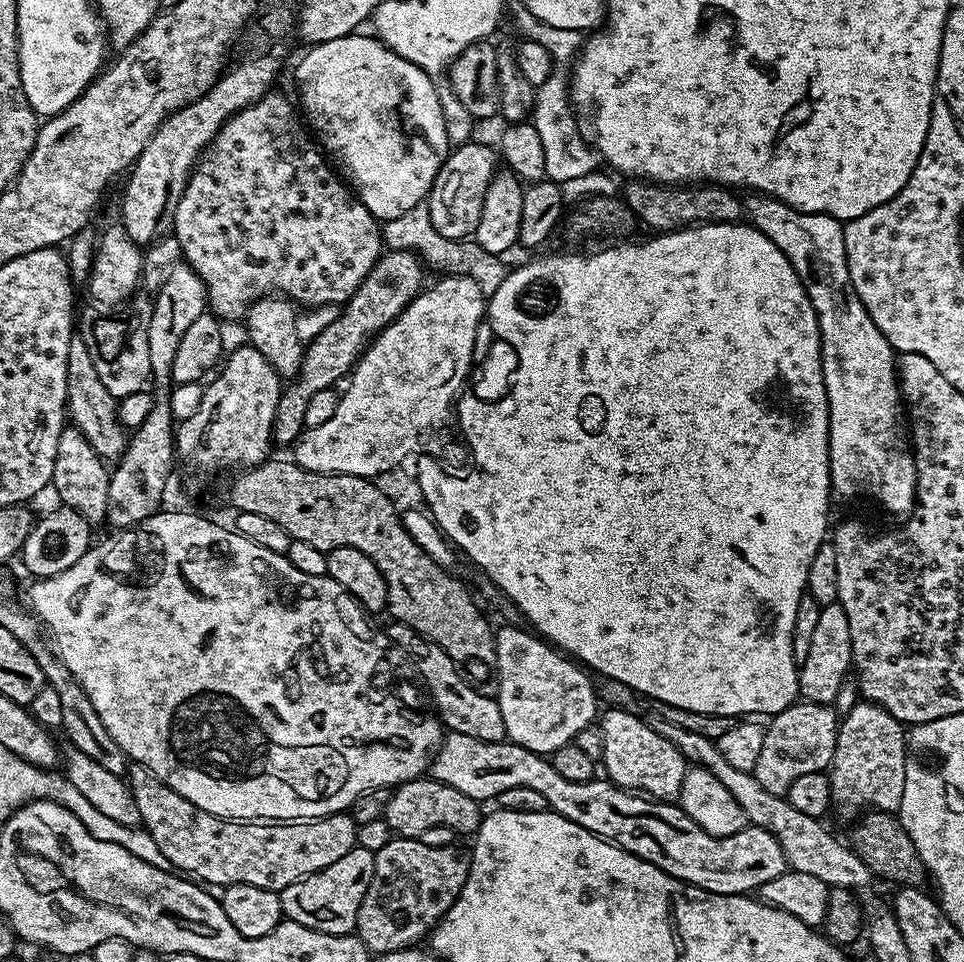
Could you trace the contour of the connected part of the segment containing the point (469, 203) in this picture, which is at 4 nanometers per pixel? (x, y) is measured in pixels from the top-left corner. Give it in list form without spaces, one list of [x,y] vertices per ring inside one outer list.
[[[464,144],[449,151],[448,159],[444,162],[444,173],[437,176],[436,183],[426,197],[430,223],[443,238],[467,240],[475,237],[487,187],[498,171],[496,160],[498,164],[497,149],[488,144]]]

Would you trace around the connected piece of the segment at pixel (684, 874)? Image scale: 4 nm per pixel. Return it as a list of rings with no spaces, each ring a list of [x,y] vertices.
[[[448,732],[445,735],[444,745],[435,749],[430,760],[431,779],[438,782],[446,782],[454,786],[454,790],[462,790],[469,798],[481,802],[495,801],[502,790],[510,790],[513,786],[526,786],[530,790],[542,794],[546,798],[549,809],[560,816],[570,818],[570,822],[578,822],[586,830],[590,830],[596,836],[624,848],[630,854],[658,866],[666,874],[678,878],[683,884],[693,884],[707,892],[713,892],[719,896],[743,896],[759,890],[766,882],[778,878],[788,868],[788,862],[783,856],[782,846],[774,834],[768,833],[762,828],[749,826],[738,830],[738,834],[729,836],[711,836],[690,818],[690,814],[683,812],[676,802],[654,800],[644,794],[637,794],[629,789],[620,788],[607,778],[593,778],[586,782],[570,782],[562,778],[558,770],[554,770],[551,759],[547,755],[526,750],[526,746],[513,744],[505,738],[498,742],[486,742],[478,738],[470,738],[470,734],[458,734]]]

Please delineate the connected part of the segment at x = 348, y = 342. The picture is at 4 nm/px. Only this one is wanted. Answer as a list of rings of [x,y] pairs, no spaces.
[[[385,251],[370,274],[366,274],[358,290],[354,290],[347,304],[340,308],[338,318],[334,318],[334,322],[330,322],[330,326],[326,326],[322,334],[307,341],[299,375],[289,383],[292,384],[289,388],[287,385],[280,393],[276,421],[272,427],[277,445],[295,445],[301,432],[305,431],[304,419],[310,398],[314,398],[318,390],[339,385],[339,380],[343,381],[355,369],[356,361],[363,356],[370,341],[386,325],[394,322],[414,297],[420,295],[426,284],[424,272],[426,273],[425,265],[415,251]]]

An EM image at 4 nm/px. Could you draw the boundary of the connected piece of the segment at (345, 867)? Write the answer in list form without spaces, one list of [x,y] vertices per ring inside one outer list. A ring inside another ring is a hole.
[[[359,846],[350,849],[346,854],[342,854],[342,858],[338,858],[338,862],[333,862],[331,866],[304,876],[298,882],[282,889],[279,893],[281,913],[287,919],[322,934],[346,936],[355,933],[362,898],[366,898],[370,878],[374,878],[375,861],[375,852]]]

